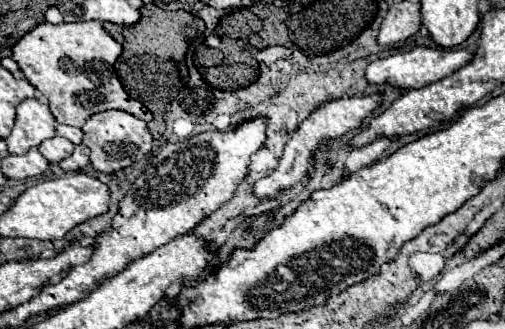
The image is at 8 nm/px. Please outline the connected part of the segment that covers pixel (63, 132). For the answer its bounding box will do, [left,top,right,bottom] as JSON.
[57,124,83,144]

